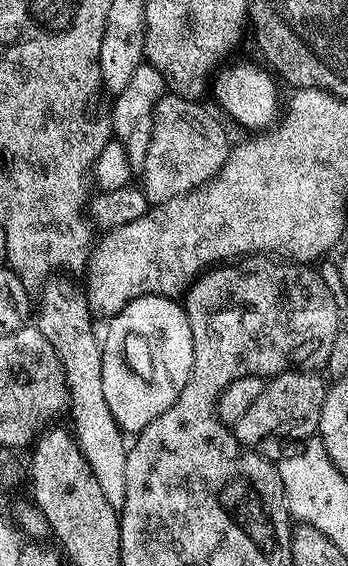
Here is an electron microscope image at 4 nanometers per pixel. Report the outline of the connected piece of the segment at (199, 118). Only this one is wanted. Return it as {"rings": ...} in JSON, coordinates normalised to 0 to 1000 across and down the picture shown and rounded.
{"rings":[[[503,166],[454,173],[437,201],[431,258],[408,299],[408,330],[428,362],[474,360],[489,350],[511,350],[589,325],[649,286],[661,253],[632,221],[635,207],[606,205],[580,186]]]}

